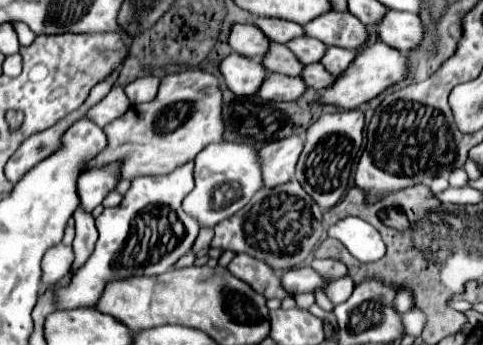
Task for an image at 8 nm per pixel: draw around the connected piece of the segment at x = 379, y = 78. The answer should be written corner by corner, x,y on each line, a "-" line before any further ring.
377,40
375,44
363,48
363,52
357,54
353,64
335,80
331,88
321,92
321,102
323,104
337,104
341,108
353,110
373,98
377,98
381,92
385,92
389,86
405,80
409,74
409,56
405,52
399,52
385,42

